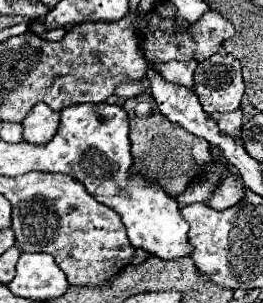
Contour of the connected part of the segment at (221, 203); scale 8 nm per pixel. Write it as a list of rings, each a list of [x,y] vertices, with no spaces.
[[[227,173],[225,179],[223,179],[223,183],[219,185],[219,189],[213,193],[209,205],[211,205],[213,209],[217,209],[217,211],[229,209],[229,207],[233,207],[235,203],[239,203],[239,201],[243,199],[243,191],[245,191],[245,189],[247,189],[247,187],[243,185],[243,179],[241,179],[239,175]]]

